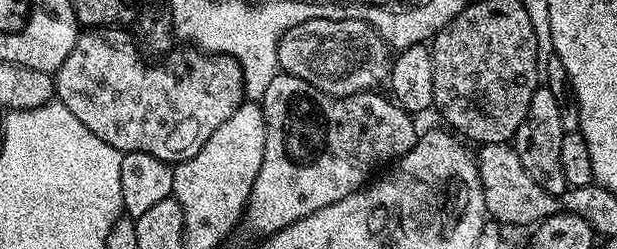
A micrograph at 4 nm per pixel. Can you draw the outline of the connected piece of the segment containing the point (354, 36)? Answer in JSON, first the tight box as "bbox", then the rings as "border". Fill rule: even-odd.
{"bbox":[278,18,392,96],"border":[[[312,18],[308,22],[300,22],[292,26],[280,38],[278,43],[278,66],[287,76],[295,76],[329,96],[355,96],[358,92],[368,92],[377,89],[378,83],[385,81],[390,75],[392,49],[385,44],[368,26],[368,22],[359,20],[329,20],[328,18]]]}

